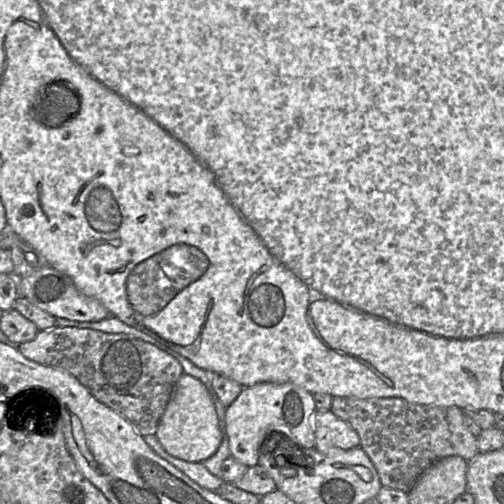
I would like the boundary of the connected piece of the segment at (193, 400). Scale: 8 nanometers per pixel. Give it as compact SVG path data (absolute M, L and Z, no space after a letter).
M183 372L158 424L156 437L167 453L188 462L202 463L217 451L222 433L215 406L200 380Z

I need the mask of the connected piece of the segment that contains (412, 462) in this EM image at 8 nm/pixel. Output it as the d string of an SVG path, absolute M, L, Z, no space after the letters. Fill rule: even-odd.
M334 396L330 411L357 432L360 447L375 466L382 487L408 493L421 474L434 462L453 455L470 461L479 453L476 437L463 423L464 411L456 406L438 407L413 404L402 398L357 399Z

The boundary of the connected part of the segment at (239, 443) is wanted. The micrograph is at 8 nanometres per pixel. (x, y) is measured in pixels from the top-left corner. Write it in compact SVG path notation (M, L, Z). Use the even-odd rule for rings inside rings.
M258 383L243 387L242 392L225 412L230 457L248 468L253 467L258 464L260 445L267 442L275 455L308 458L302 449L315 447L315 411L313 395L293 383ZM291 449L295 449L294 453Z

